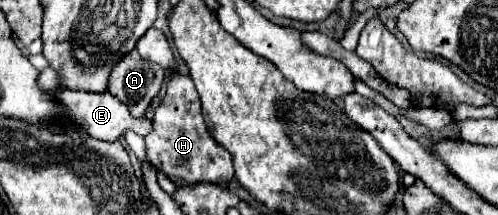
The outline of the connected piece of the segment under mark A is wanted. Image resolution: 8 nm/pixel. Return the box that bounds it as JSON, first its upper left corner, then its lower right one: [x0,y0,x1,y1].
[108,50,164,116]

